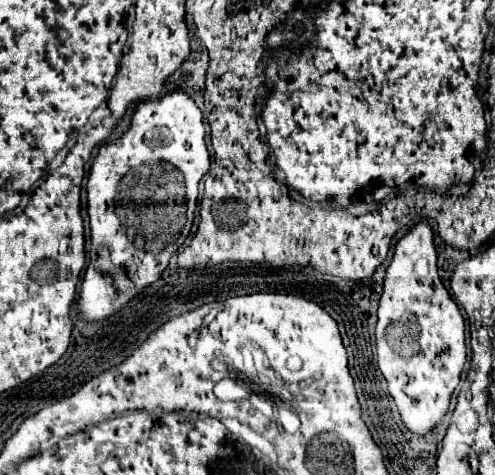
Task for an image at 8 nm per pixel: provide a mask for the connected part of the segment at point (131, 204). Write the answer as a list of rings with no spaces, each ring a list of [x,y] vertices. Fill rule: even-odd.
[[[174,88],[172,92],[168,92],[168,94],[164,94],[164,96],[156,98],[156,100],[140,102],[140,104],[136,106],[136,112],[134,112],[132,118],[130,118],[128,130],[126,130],[122,136],[118,136],[116,140],[108,140],[106,144],[100,146],[98,156],[94,158],[92,168],[90,168],[90,176],[88,176],[88,216],[90,216],[90,236],[92,236],[92,262],[90,262],[90,266],[88,266],[86,272],[84,272],[84,282],[82,282],[80,300],[78,300],[80,314],[82,314],[84,320],[102,320],[102,318],[114,314],[114,312],[120,310],[140,288],[144,288],[144,286],[156,282],[156,280],[162,276],[164,268],[168,266],[170,256],[180,248],[180,244],[184,244],[184,240],[186,240],[188,234],[190,234],[190,228],[192,228],[192,222],[194,222],[194,212],[196,212],[196,200],[198,200],[198,184],[200,184],[202,176],[204,176],[208,170],[210,170],[210,156],[208,156],[208,150],[206,150],[206,142],[204,142],[202,112],[200,112],[200,108],[194,104],[194,100],[188,96],[188,92],[186,92],[184,88]],[[102,242],[108,246],[112,264],[122,266],[122,268],[126,270],[126,276],[134,282],[134,290],[130,290],[130,292],[118,292],[116,282],[114,282],[108,274],[98,272],[98,270],[92,266],[92,264],[94,264],[94,258],[96,258],[96,246],[102,244]]]

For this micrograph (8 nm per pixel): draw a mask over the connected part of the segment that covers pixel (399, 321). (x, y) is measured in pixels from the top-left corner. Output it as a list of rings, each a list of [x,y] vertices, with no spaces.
[[[418,222],[396,242],[376,324],[378,368],[388,380],[388,390],[406,428],[420,436],[446,414],[466,362],[464,318],[438,276],[436,260],[434,232],[426,222]]]

